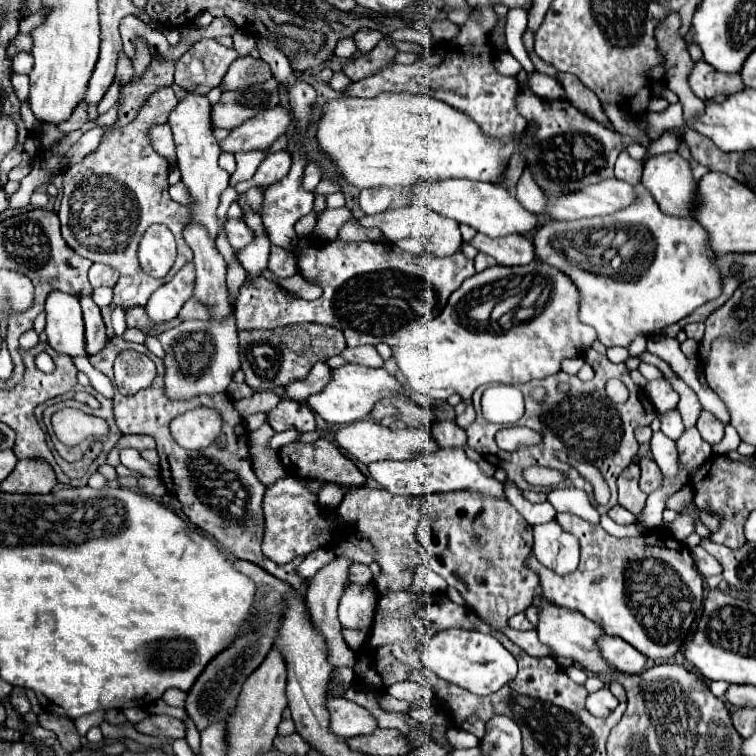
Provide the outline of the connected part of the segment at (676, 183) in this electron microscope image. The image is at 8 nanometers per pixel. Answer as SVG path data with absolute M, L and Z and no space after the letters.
M678 152L648 158L642 184L652 192L662 212L688 216L692 210L696 180L692 178L690 164Z

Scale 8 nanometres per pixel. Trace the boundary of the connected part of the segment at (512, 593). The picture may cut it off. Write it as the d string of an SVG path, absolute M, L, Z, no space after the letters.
M456 490L448 494L432 494L422 498L422 522L416 538L428 552L428 566L442 576L448 586L454 586L466 600L466 606L478 616L486 616L492 624L504 626L510 616L524 612L538 588L538 576L526 568L524 560L532 552L532 526L506 498L488 498L486 494L472 494L470 490Z

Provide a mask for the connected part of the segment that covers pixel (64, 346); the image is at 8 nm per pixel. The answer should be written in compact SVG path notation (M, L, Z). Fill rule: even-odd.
M54 290L46 298L46 336L50 346L68 356L90 358L84 350L84 320L76 296Z

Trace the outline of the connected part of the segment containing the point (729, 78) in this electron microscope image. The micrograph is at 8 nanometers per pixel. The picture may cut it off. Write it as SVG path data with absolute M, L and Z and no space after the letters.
M704 60L694 64L694 68L688 76L688 84L690 84L692 92L702 100L710 100L716 94L736 94L738 90L744 88L740 74L716 72Z

